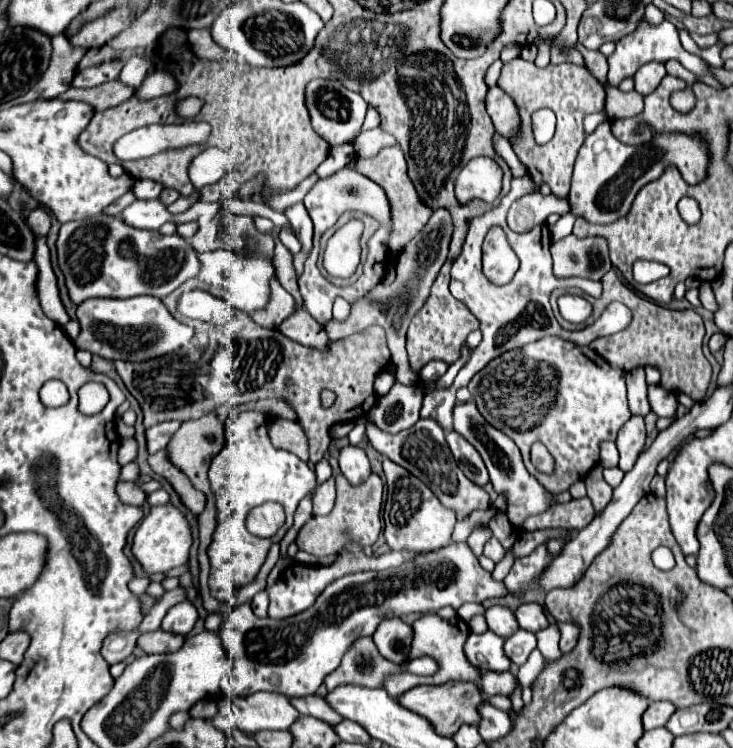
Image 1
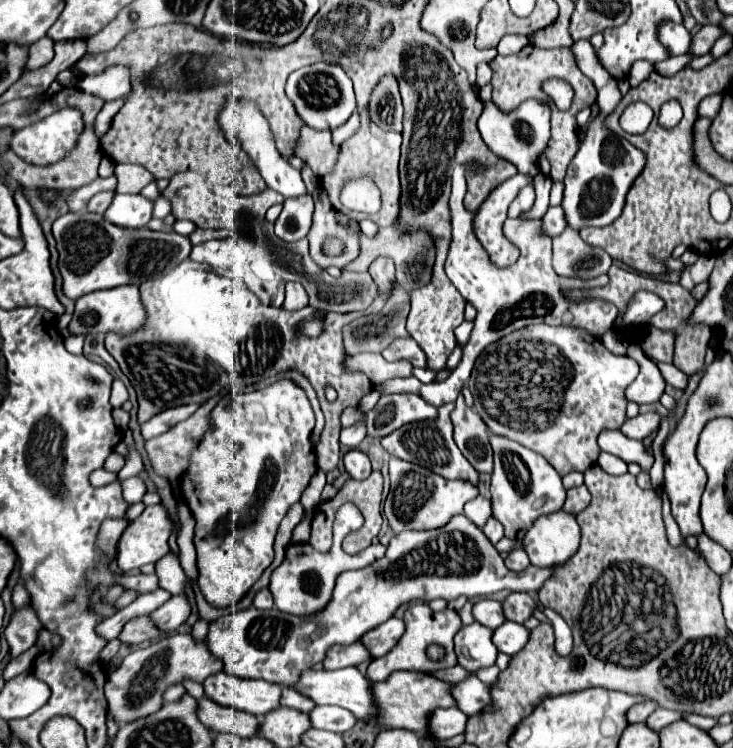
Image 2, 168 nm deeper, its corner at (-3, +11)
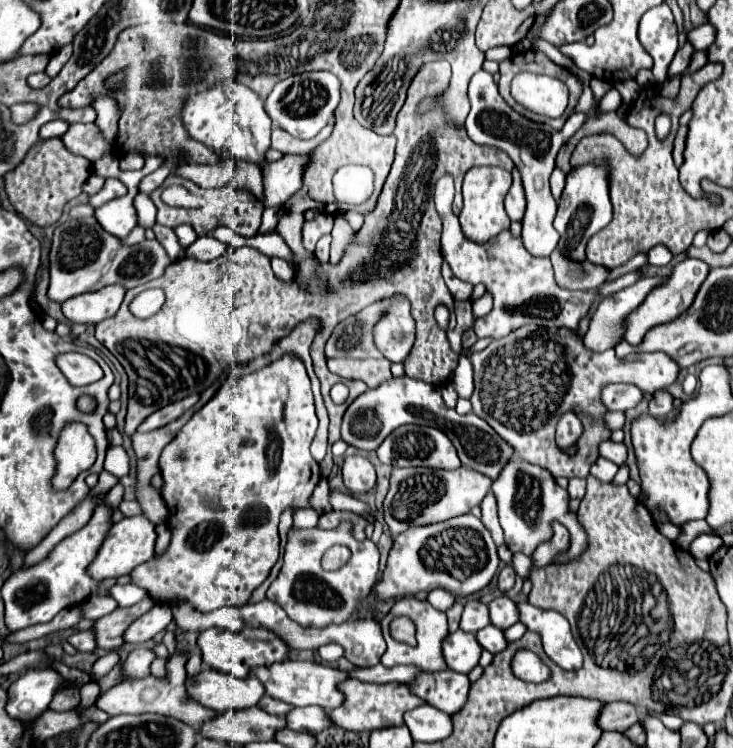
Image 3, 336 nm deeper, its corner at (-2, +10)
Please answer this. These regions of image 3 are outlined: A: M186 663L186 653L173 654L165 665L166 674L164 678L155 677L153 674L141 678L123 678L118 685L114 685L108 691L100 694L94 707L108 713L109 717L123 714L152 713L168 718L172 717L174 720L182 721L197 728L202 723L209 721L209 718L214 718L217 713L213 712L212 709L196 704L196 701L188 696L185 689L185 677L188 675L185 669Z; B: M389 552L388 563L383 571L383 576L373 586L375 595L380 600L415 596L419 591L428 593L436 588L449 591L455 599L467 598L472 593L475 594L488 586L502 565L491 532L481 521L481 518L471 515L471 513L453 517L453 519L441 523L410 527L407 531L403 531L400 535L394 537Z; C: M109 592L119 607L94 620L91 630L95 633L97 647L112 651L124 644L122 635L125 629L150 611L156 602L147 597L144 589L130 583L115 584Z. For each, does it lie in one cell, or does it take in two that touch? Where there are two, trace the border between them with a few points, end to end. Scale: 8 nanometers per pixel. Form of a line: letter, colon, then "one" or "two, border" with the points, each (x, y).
A: one
B: one
C: two, border (146, 597), (144, 596), (135, 604), (119, 606)

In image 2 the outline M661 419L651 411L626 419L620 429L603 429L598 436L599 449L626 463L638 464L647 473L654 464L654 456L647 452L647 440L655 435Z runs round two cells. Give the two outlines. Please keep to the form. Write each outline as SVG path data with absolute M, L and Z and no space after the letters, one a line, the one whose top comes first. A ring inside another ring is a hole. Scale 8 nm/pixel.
M647 412L637 417L629 418L622 424L620 431L629 439L647 442L649 437L655 435L662 418L656 412Z
M603 429L598 436L602 452L618 456L626 463L635 463L647 473L653 466L654 456L647 452L647 442L629 439L620 429Z

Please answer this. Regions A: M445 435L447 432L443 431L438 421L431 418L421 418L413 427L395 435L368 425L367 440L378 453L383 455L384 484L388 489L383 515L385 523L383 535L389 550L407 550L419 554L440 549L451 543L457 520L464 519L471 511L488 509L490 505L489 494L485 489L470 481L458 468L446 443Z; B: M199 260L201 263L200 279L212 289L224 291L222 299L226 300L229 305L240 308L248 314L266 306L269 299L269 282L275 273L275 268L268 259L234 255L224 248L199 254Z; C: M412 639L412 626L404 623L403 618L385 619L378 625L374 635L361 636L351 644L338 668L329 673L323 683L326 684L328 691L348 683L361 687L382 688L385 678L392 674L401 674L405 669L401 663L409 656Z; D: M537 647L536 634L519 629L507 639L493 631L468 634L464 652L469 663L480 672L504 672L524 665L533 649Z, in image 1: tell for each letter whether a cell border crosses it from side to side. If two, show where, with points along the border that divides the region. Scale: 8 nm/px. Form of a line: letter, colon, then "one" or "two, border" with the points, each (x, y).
A: two, border (383, 458), (387, 457), (400, 464), (419, 478), (443, 505), (454, 511), (457, 519)
B: one
C: two, border (371, 635), (372, 642), (377, 650), (385, 658), (400, 664)
D: two, border (505, 640), (504, 652), (513, 666)

